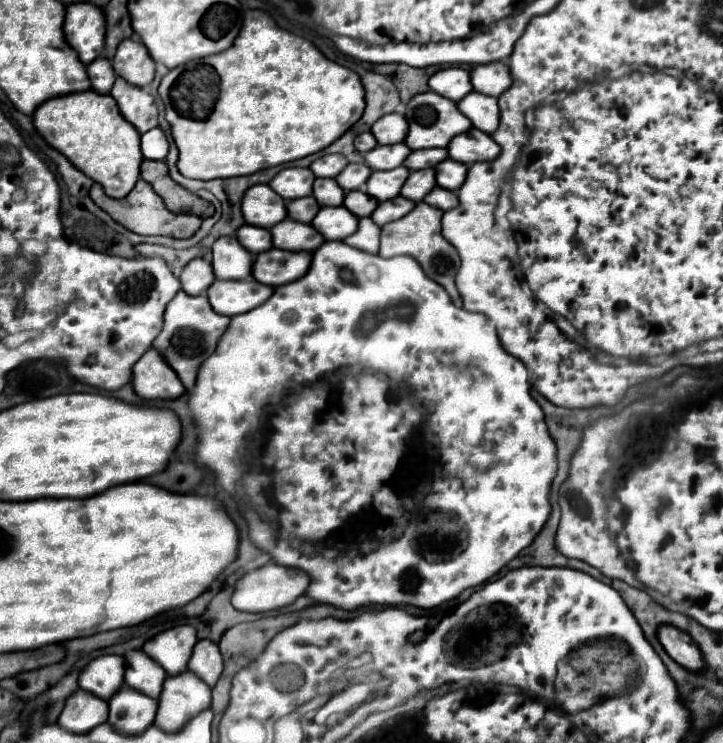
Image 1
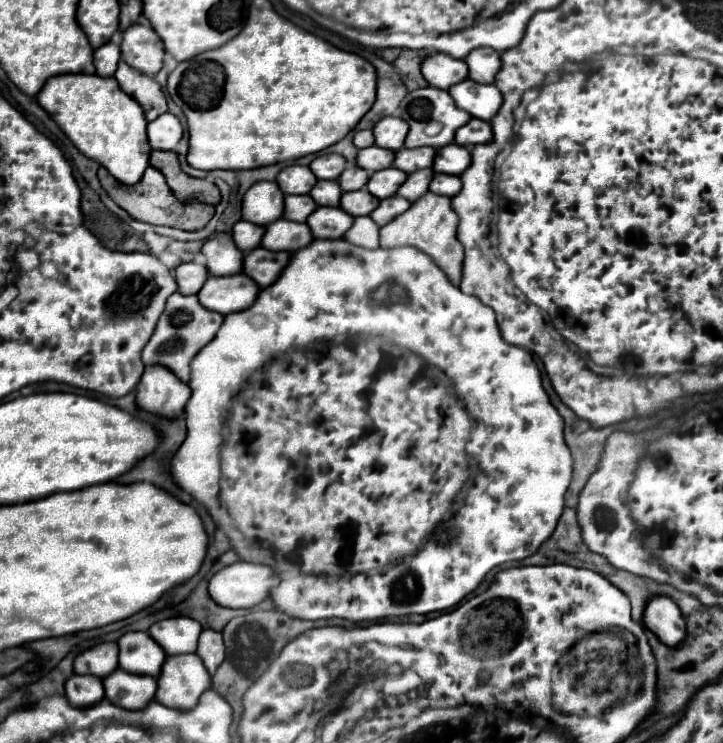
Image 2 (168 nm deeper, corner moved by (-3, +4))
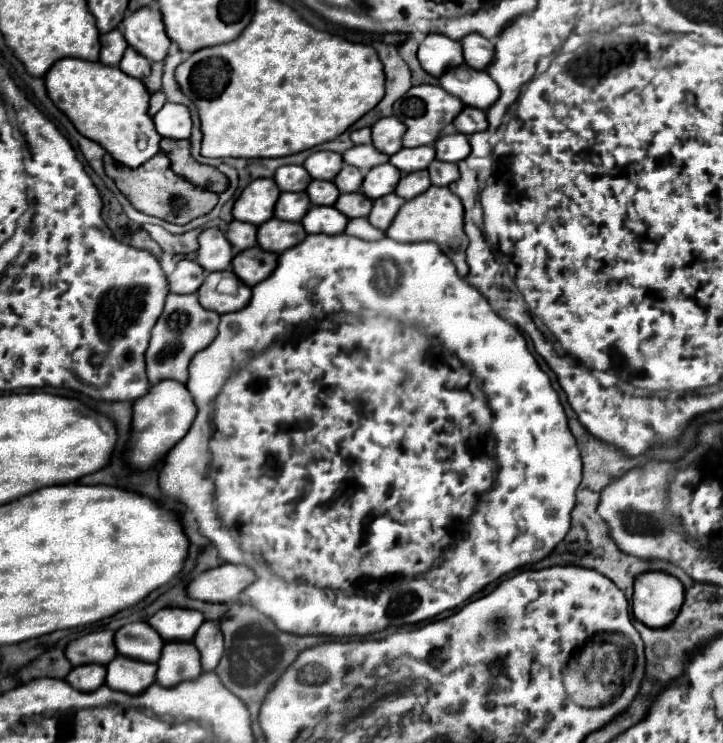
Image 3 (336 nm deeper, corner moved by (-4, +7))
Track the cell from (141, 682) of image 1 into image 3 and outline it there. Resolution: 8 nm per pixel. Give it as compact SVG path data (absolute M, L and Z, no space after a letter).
M133 622L119 628L115 632L115 644L121 656L141 662L157 662L163 648L161 636L145 622Z

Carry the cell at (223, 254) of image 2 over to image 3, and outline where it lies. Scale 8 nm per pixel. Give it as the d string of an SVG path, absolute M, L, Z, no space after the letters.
M207 228L199 236L199 250L195 258L205 272L229 270L233 260L233 246L219 228Z

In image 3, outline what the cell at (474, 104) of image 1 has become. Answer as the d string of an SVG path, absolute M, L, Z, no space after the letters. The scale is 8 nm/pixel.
M463 64L463 68L453 68L453 72L445 72L445 76L441 76L441 86L449 94L461 98L465 106L473 106L483 112L499 98L499 88L491 76L487 72L477 72L467 64Z

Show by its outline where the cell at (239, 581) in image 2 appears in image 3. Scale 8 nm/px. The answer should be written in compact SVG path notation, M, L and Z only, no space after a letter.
M221 564L201 572L187 588L187 594L205 602L233 602L255 582L255 572L243 564Z

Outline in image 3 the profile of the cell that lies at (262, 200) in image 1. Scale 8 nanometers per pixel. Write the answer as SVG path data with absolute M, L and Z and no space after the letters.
M271 178L253 180L235 202L233 216L241 222L251 222L259 226L265 220L273 218L273 210L275 210L279 194L281 190L277 188L275 180Z

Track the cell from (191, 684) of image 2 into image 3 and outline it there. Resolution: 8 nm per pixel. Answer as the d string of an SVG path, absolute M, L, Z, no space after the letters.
M169 642L163 646L163 654L157 662L157 684L161 686L177 686L185 680L197 680L201 676L201 660L193 642L177 644Z

